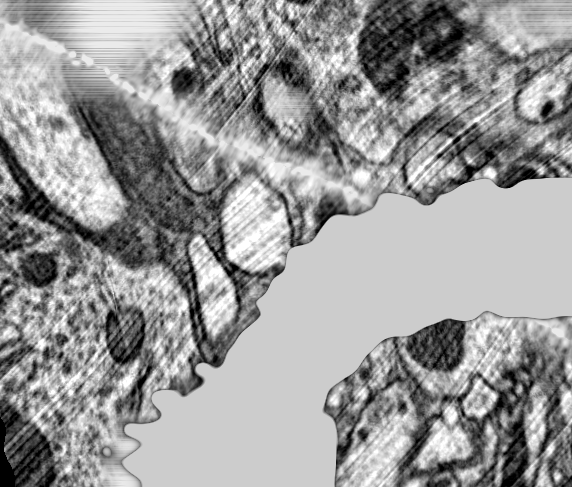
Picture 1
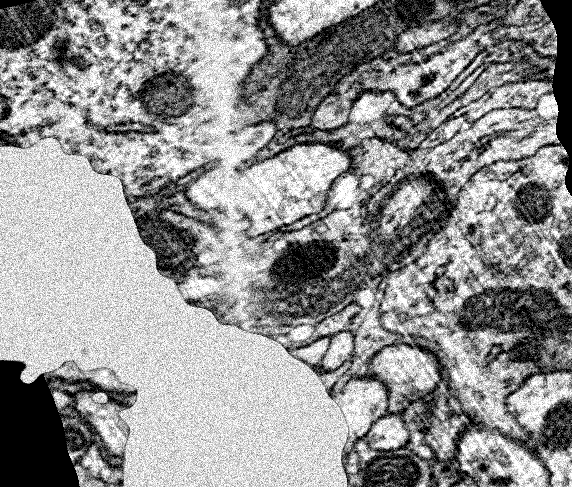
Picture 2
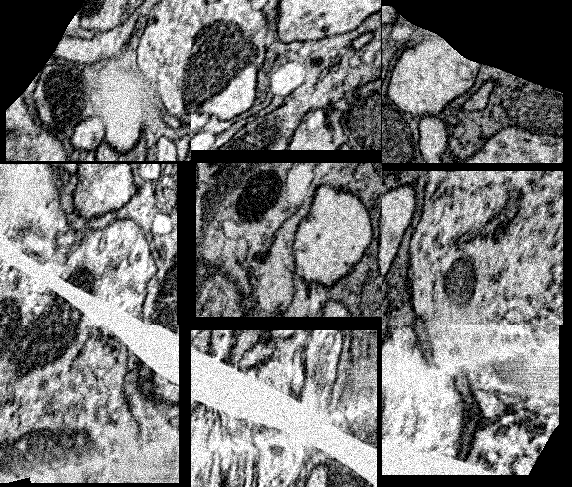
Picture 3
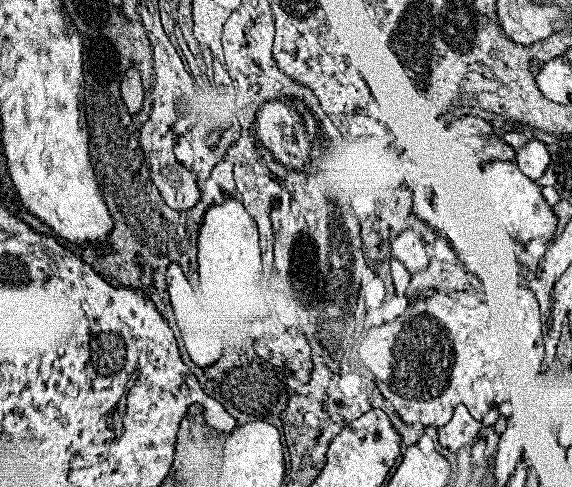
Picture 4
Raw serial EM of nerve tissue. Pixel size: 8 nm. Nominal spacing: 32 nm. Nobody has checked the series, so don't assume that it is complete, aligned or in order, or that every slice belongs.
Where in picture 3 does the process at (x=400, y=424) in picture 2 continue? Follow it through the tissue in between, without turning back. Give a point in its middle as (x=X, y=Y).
(x=90, y=133)

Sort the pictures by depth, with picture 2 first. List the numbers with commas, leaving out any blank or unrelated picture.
2, 1, 4, 3

